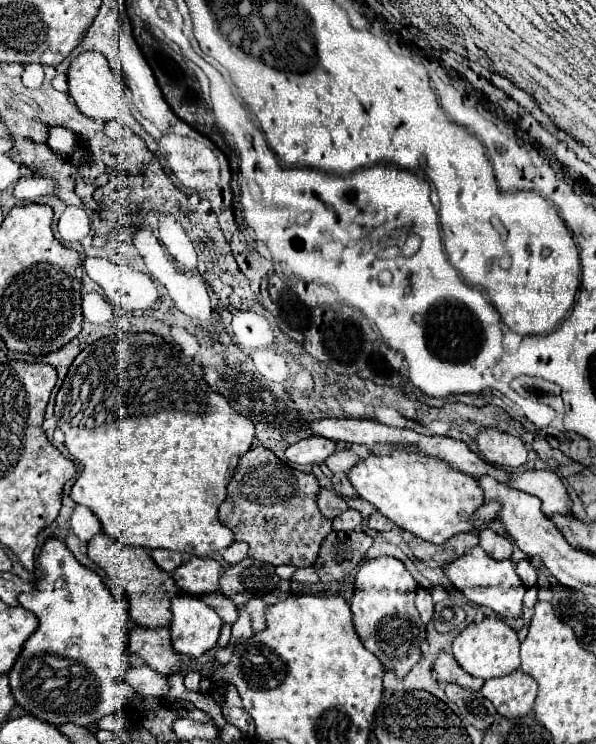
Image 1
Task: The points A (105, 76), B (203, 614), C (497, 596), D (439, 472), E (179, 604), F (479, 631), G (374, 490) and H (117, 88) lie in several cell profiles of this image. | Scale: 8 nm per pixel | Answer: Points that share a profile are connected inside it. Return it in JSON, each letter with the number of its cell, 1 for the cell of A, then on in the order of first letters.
{"A":1,"B":2,"C":3,"D":4,"E":2,"F":5,"G":4,"H":1}

